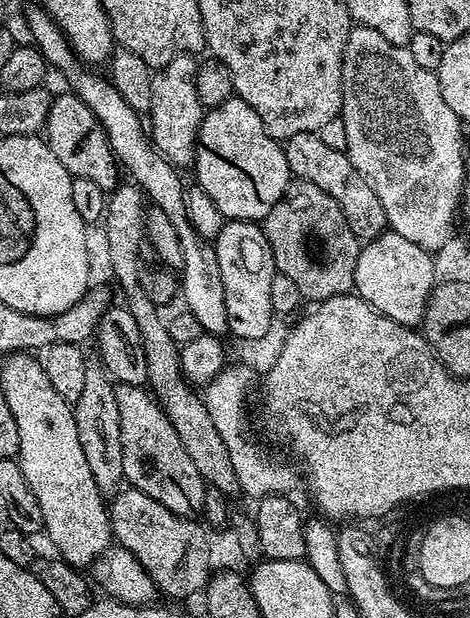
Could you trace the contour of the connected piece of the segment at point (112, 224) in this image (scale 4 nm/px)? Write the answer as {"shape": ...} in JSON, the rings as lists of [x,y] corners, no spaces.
{"shape":[[[133,181],[119,182],[113,191],[109,192],[106,201],[106,214],[104,216],[104,228],[106,227],[106,255],[110,258],[110,267],[114,270],[114,279],[122,286],[122,291],[126,294],[124,299],[125,306],[129,307],[132,317],[136,317],[136,325],[140,328],[140,337],[144,337],[144,359],[148,361],[148,373],[146,374],[146,383],[152,392],[158,406],[167,415],[168,421],[179,434],[180,441],[183,442],[184,449],[192,457],[192,462],[196,465],[196,470],[206,485],[213,490],[218,491],[223,497],[236,497],[242,495],[240,481],[236,477],[236,469],[232,469],[232,457],[228,457],[228,449],[224,441],[220,441],[220,433],[216,433],[216,425],[212,421],[212,416],[208,414],[205,398],[198,395],[189,379],[182,372],[182,356],[180,354],[180,345],[168,337],[168,329],[164,329],[160,317],[156,317],[156,305],[146,296],[146,288],[142,281],[142,247],[144,251],[144,240],[146,237],[146,209],[148,206],[148,196],[140,190]]]}

